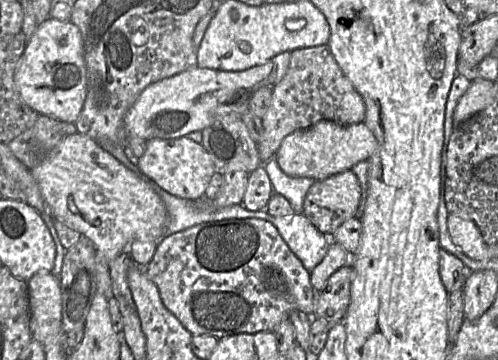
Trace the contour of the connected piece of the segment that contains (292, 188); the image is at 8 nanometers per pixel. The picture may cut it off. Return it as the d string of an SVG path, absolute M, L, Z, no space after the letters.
M275 157L261 165L264 165L274 192L284 196L291 204L295 213L302 213L305 196L315 180L285 174L279 167Z

